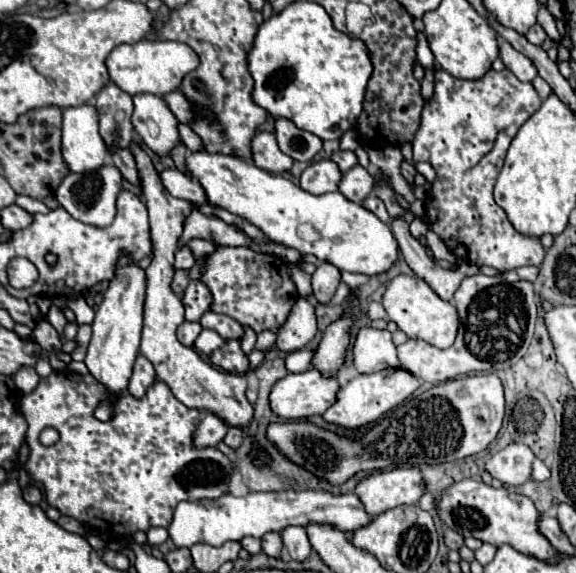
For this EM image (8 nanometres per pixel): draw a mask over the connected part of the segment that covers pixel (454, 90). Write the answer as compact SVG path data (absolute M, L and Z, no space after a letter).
M435 69L435 93L423 107L421 127L413 139L413 161L425 161L437 173L425 217L459 259L489 265L501 273L523 265L541 265L545 249L539 239L517 233L505 211L493 201L493 185L505 153L521 125L539 107L541 99L535 87L519 81L509 69L491 69L475 81L457 79L443 69Z

